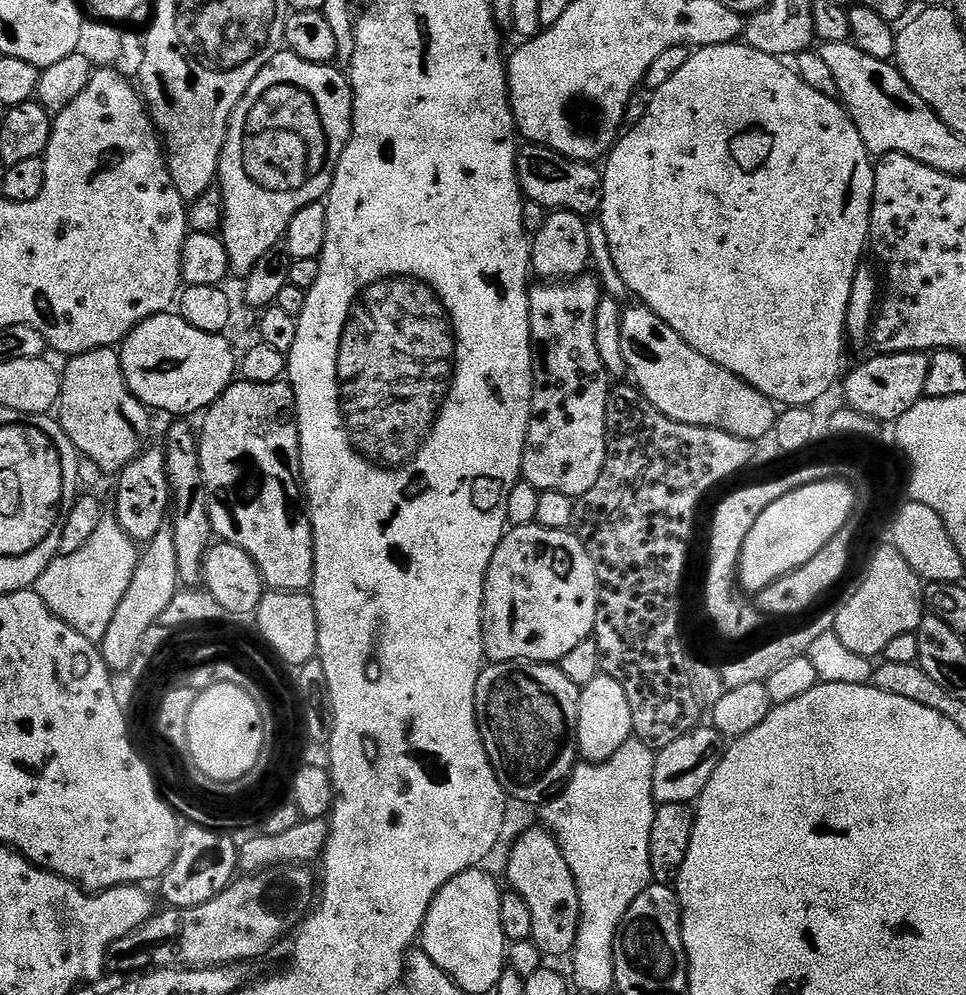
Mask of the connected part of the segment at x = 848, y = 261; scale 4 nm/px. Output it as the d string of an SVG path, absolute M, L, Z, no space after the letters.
M743 42L696 48L689 55L686 66L651 93L652 101L644 117L612 145L602 168L604 197L598 221L604 227L604 240L608 243L612 264L621 282L636 295L639 303L658 314L658 318L698 350L698 354L730 370L730 374L742 378L767 400L788 408L803 408L822 399L831 390L836 375L837 380L841 375L840 359L846 345L845 310L854 274L861 267L863 260L860 259L864 252L866 256L868 244L874 164L839 99L824 96L812 86L806 86L799 74L784 64L787 63L783 59L762 54L762 50L754 50Z

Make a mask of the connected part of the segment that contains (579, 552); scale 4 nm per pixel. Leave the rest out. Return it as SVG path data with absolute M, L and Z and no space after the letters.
M538 523L509 527L498 550L494 550L484 583L485 657L498 664L556 664L578 642L593 635L599 605L600 584L596 581L594 562L590 562L590 554L586 554L575 534L562 528L550 530Z

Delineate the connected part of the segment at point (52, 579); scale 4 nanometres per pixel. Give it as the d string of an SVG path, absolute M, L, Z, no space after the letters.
M101 515L98 530L94 530L90 542L86 542L86 546L75 554L54 557L50 566L46 566L46 570L42 570L36 579L34 591L52 613L78 630L82 638L100 642L119 602L130 587L140 553L137 541L129 538L126 530L122 530L115 515Z

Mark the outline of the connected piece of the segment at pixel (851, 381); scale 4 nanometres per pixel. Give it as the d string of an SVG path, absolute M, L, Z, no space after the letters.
M923 352L876 354L873 360L858 365L848 377L843 377L847 407L877 422L895 422L919 400L925 399L927 369L928 356Z

